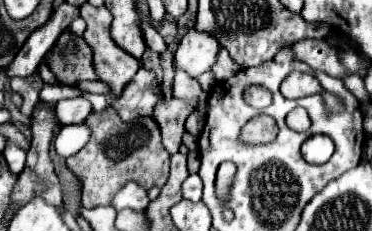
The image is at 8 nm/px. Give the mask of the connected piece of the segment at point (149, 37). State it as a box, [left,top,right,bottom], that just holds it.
[141,24,167,54]

